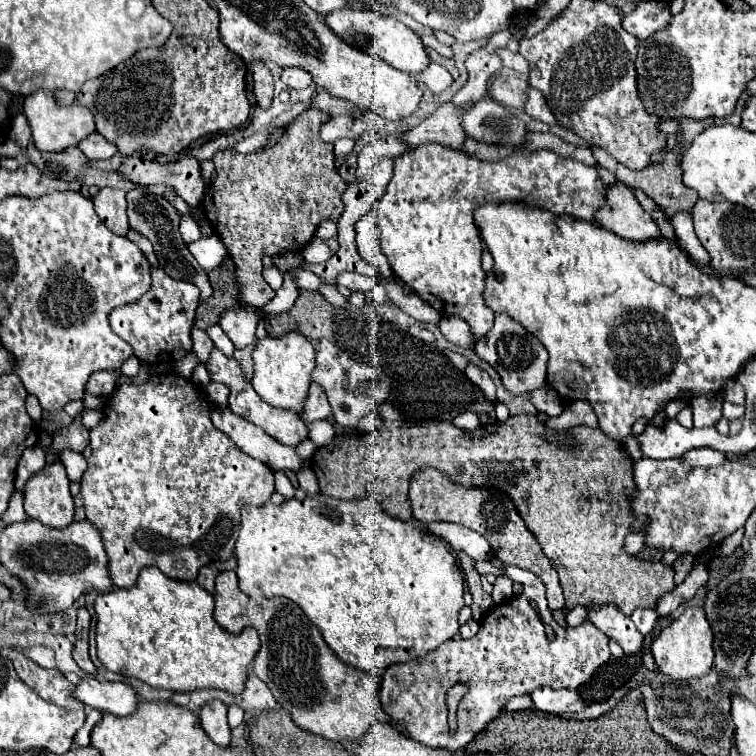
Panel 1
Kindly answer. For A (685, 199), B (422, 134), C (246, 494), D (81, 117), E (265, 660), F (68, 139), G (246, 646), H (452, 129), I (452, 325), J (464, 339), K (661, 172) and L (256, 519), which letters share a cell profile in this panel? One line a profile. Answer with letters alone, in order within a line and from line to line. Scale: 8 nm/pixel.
A K
B H
C
D F
E
G
I J
L

